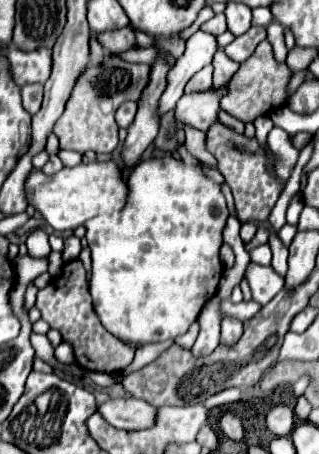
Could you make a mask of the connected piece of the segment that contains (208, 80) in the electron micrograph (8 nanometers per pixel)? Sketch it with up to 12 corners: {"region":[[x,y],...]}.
{"region":[[206,66],[186,84],[186,94],[212,90],[212,66]]}

